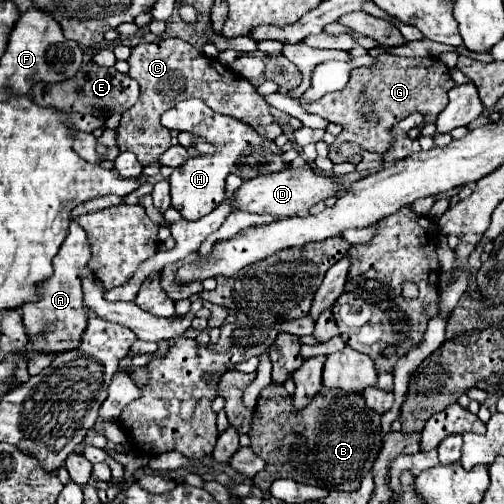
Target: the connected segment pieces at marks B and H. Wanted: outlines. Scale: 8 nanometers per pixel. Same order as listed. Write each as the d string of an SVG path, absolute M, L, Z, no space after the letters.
M270 383L262 393L256 403L256 413L252 417L252 429L250 429L250 439L252 439L252 449L262 455L266 461L266 469L254 477L256 487L260 489L270 489L272 481L280 477L294 479L298 483L306 485L316 485L322 489L336 489L336 491L356 491L364 479L364 475L372 469L380 449L382 449L382 425L380 425L382 415L376 411L370 411L366 407L364 395L350 393L346 395L344 391L338 389L328 389L322 387L318 395L306 405L306 409L296 411L292 405L290 395L286 393L284 385L280 383Z
M186 99L176 103L172 109L168 109L162 115L162 125L168 129L176 131L188 131L192 135L202 137L210 145L216 147L214 155L198 155L190 157L182 167L176 167L174 173L170 175L170 197L172 197L172 207L180 211L180 215L188 221L198 221L200 217L208 215L212 209L216 209L224 199L224 181L230 173L236 173L242 179L266 175L266 173L276 173L284 171L290 167L282 159L282 149L270 141L262 139L250 125L212 111L204 101L200 99Z

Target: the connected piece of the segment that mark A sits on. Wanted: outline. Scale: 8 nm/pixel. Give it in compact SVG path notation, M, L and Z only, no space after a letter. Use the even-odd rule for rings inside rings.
M70 221L68 237L62 243L62 249L54 257L54 275L42 283L38 283L40 299L36 303L26 303L20 307L22 319L30 339L34 341L34 351L54 353L54 351L68 351L78 347L80 337L86 329L86 311L82 307L82 289L80 289L80 273L90 261L90 249L86 241L86 231L76 221ZM50 321L50 329L46 323Z

